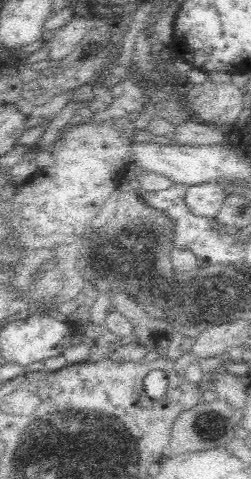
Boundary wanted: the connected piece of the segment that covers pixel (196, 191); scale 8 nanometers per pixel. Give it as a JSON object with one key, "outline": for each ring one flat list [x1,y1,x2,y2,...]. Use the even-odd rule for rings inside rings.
{"outline":[[204,182,198,186,188,187,185,203,189,211,198,216,215,218,224,204,228,191,220,182]]}

